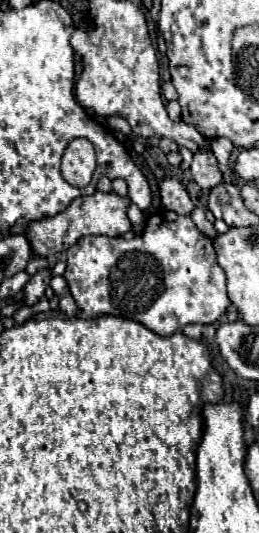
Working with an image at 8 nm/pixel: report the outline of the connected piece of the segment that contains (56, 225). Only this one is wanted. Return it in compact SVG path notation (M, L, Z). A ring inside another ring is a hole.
M95 191L93 195L81 195L77 197L65 211L57 213L55 217L47 217L43 221L33 221L27 227L27 237L31 241L33 253L39 253L41 257L51 257L55 253L67 251L77 239L85 235L107 235L107 237L119 237L125 235L131 229L131 221L127 217L131 201L129 197L121 197L117 193L101 193Z

